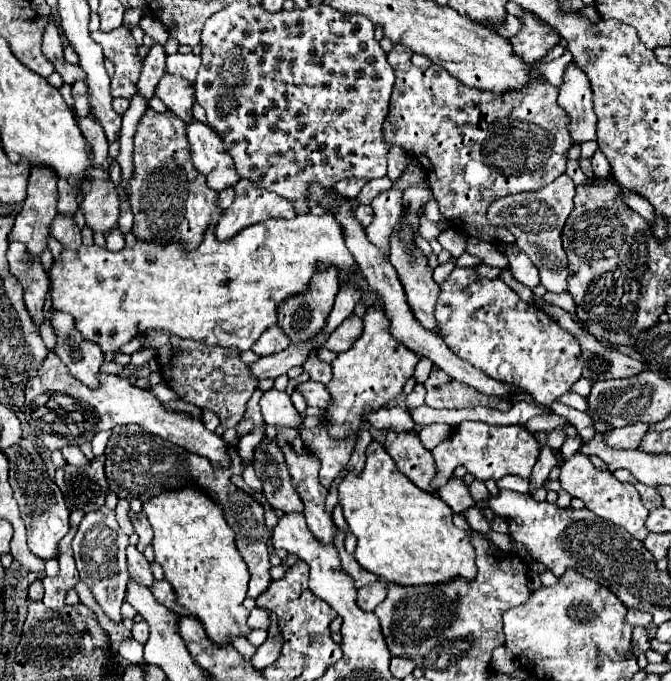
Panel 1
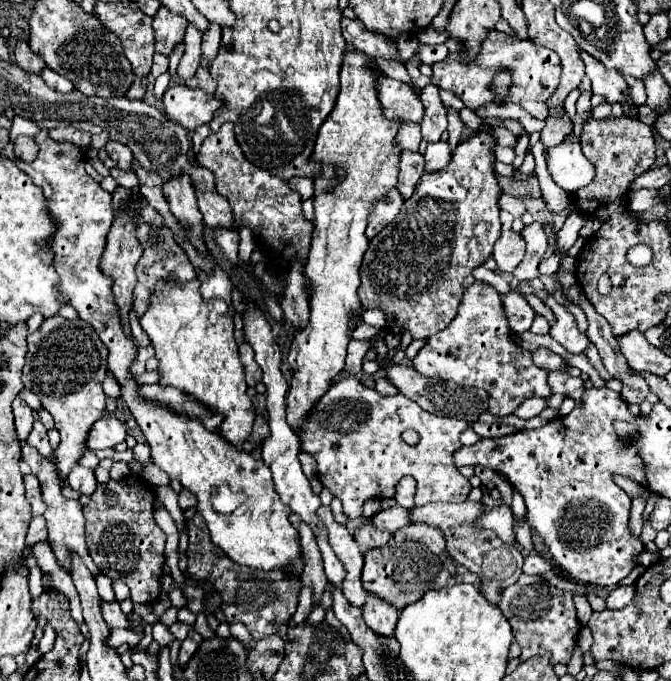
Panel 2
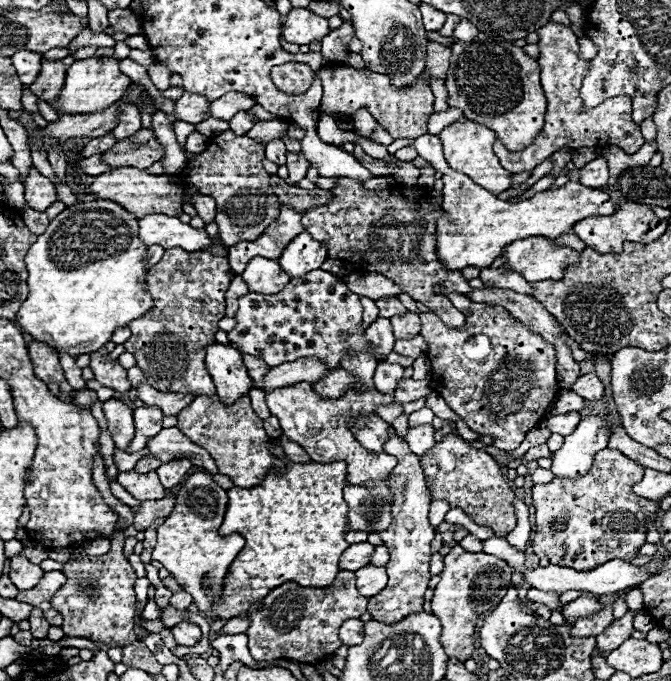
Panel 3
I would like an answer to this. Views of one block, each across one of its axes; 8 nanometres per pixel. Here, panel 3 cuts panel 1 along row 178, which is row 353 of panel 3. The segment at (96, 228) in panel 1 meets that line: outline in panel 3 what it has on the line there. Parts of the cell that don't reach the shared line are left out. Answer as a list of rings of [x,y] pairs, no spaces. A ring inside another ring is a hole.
[[[90,354],[90,368],[96,376],[96,380],[104,386],[114,388],[116,392],[124,394],[130,390],[130,382],[126,378],[126,370],[120,366],[118,360],[110,360],[110,354]]]

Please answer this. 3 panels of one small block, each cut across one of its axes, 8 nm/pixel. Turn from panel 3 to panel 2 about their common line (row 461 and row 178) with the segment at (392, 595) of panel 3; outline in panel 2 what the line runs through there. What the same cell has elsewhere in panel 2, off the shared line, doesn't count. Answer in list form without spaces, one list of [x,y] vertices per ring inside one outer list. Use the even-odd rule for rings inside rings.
[[[402,152],[400,154],[400,172],[398,172],[398,184],[396,190],[404,196],[410,198],[416,190],[416,184],[422,176],[424,170],[424,156],[418,152]]]

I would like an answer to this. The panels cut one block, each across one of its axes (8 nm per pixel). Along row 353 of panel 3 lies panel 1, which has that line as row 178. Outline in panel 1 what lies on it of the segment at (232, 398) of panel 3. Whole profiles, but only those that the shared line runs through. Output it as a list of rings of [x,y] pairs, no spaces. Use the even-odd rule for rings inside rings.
[[[194,118],[186,124],[186,136],[194,168],[206,176],[206,184],[212,190],[220,192],[226,186],[234,186],[240,180],[240,176],[234,170],[234,162],[224,152],[224,144],[214,128]]]

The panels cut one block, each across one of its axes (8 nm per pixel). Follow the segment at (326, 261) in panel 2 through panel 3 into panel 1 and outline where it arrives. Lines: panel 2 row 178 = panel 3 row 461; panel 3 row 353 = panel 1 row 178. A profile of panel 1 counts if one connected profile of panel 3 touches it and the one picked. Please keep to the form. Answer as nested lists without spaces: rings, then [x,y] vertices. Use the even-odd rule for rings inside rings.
[[[348,178],[348,180],[340,180],[338,186],[336,186],[336,190],[338,190],[338,194],[344,196],[344,198],[356,198],[364,184],[366,184],[366,179],[364,178],[360,178],[360,180]]]

